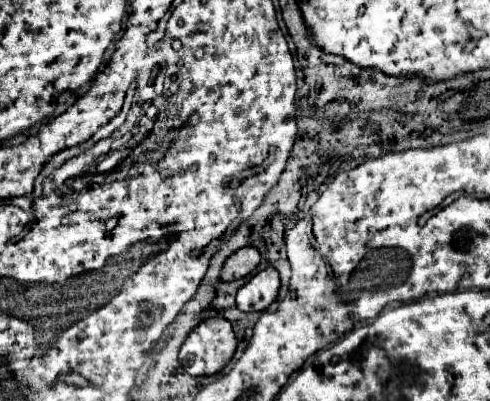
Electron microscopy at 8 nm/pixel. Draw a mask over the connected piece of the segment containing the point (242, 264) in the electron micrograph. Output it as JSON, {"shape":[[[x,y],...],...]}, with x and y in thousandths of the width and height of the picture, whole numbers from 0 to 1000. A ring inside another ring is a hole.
{"shape":[[[498,613],[482,623],[465,648],[457,653],[457,668],[449,678],[453,698],[482,698],[506,688],[522,663],[531,658],[531,628],[518,613]]]}

